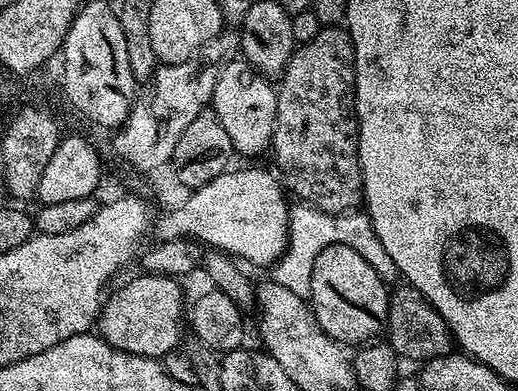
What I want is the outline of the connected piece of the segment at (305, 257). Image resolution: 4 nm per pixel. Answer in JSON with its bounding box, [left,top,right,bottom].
[272,203,400,298]

